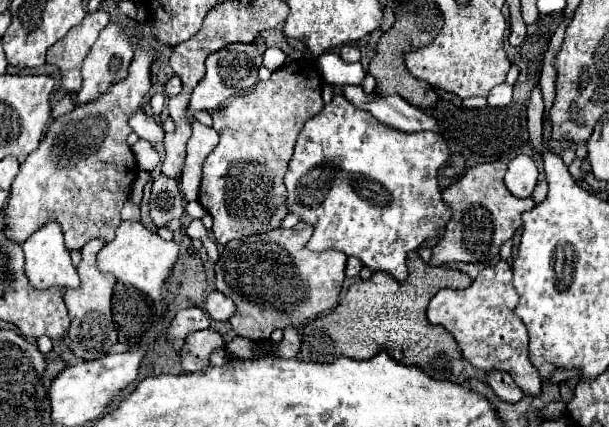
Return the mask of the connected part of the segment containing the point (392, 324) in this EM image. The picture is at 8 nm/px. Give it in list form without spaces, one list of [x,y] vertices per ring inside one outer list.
[[[409,252],[407,268],[409,276],[403,282],[389,274],[375,272],[369,280],[353,284],[331,314],[307,322],[301,334],[301,358],[315,362],[329,362],[339,356],[367,360],[385,350],[397,362],[419,366],[437,380],[463,384],[465,380],[479,378],[481,382],[487,382],[487,376],[481,370],[475,370],[463,360],[457,342],[451,340],[451,334],[441,330],[441,326],[425,322],[427,304],[437,290],[467,288],[473,280],[465,272],[451,270],[447,266],[429,266],[417,252]]]

